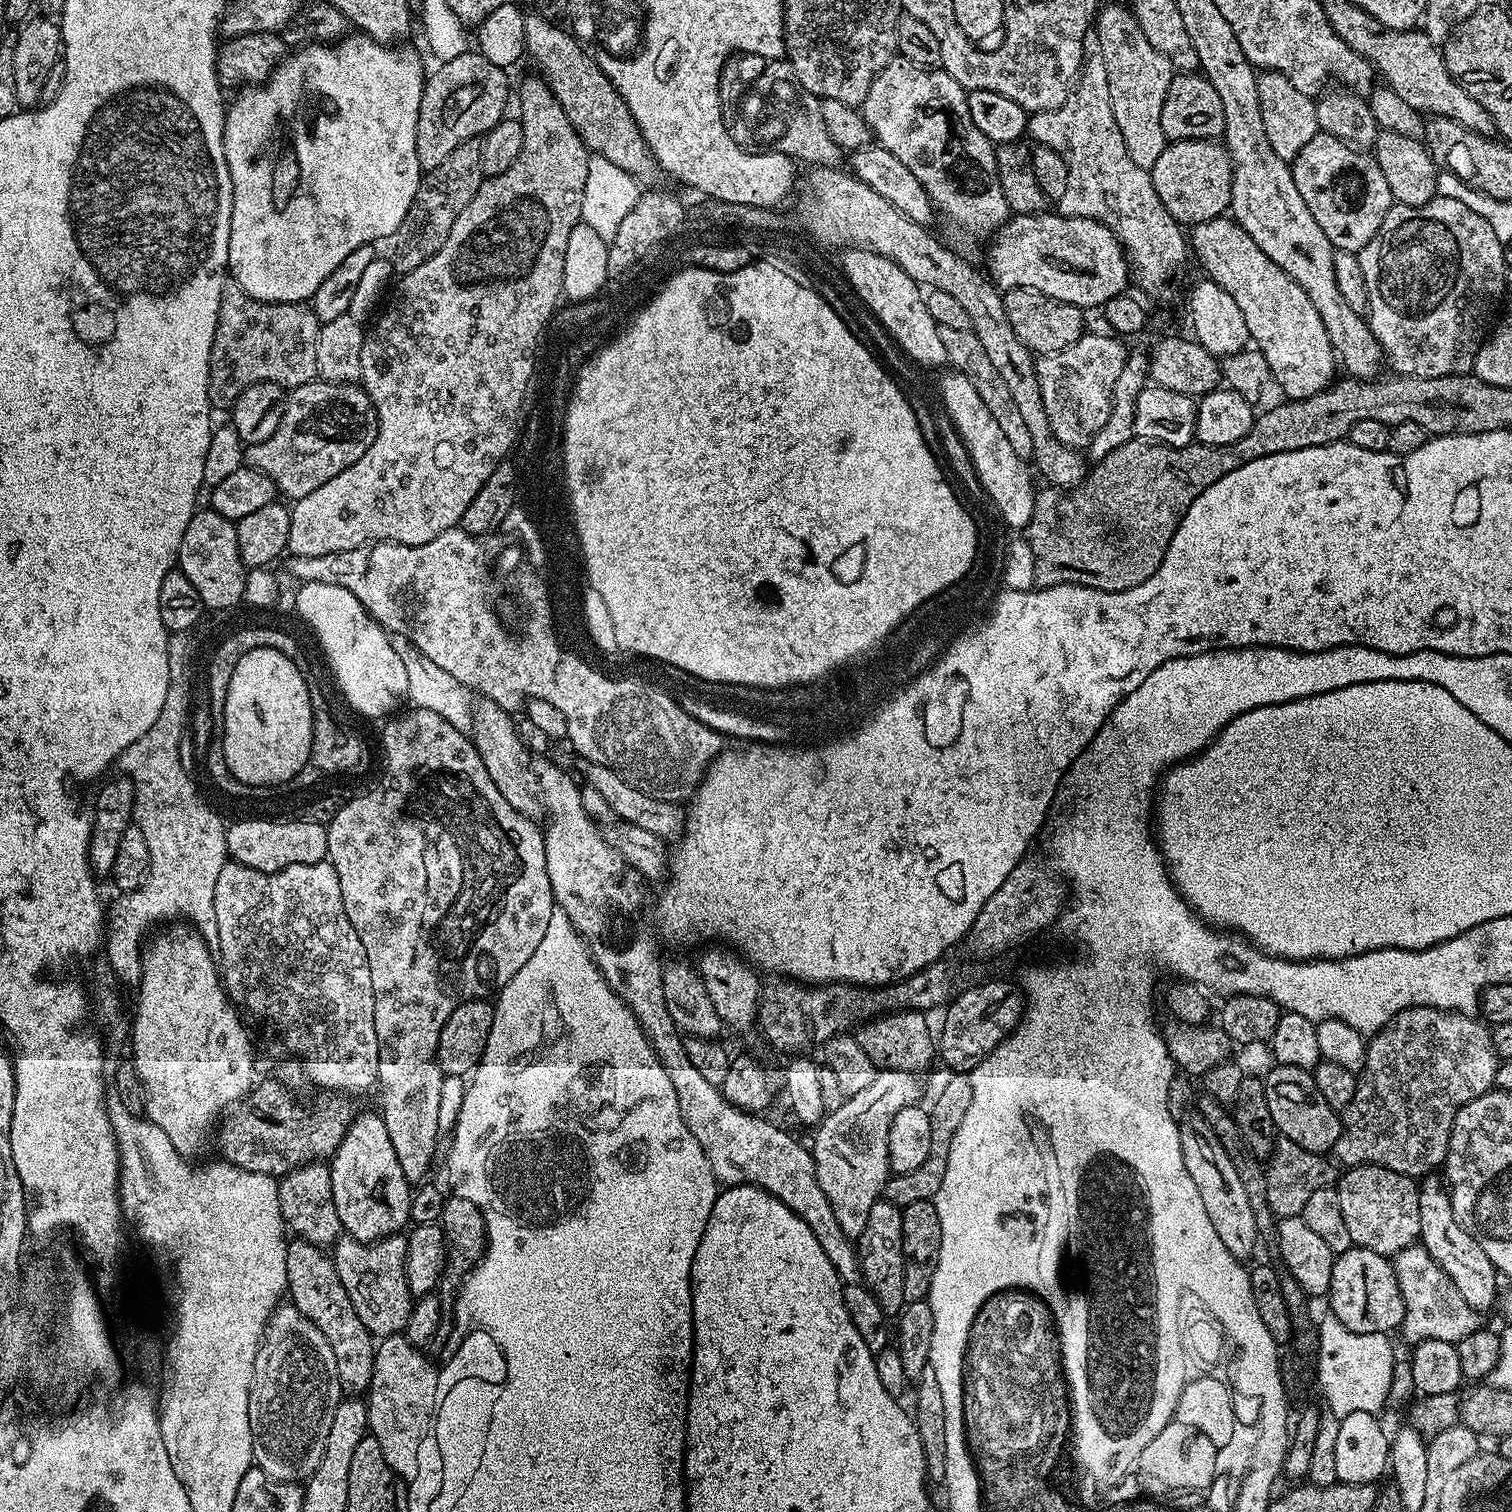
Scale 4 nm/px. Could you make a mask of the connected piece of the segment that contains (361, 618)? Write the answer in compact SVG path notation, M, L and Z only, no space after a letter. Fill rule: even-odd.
M310 582L300 584L296 592L296 612L304 616L306 623L312 627L328 664L332 667L332 676L336 679L339 695L346 695L352 700L349 705L353 713L361 712L364 716L384 716L395 713L401 707L400 699L405 699L406 666L402 666L402 658L398 658L398 650L394 650L392 636L381 628L379 622L342 586L326 586L326 582Z

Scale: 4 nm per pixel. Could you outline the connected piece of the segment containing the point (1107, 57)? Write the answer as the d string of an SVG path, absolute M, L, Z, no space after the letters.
M1108 4L1099 9L1094 17L1094 36L1096 32L1096 40L1098 45L1098 51L1102 62L1106 66L1106 82L1110 86L1110 106L1114 106L1114 122L1118 122L1118 130L1122 130L1122 142L1126 142L1126 150L1130 154L1130 159L1135 162L1136 165L1151 170L1154 166L1154 162L1158 162L1158 158L1162 154L1164 145L1166 143L1166 137L1162 130L1162 102L1166 102L1166 94L1170 90L1170 82L1174 75L1174 69L1172 63L1166 58L1166 54L1158 54L1158 50L1154 50L1154 46L1150 46L1150 42L1146 39L1146 34L1142 34L1142 26L1138 26L1135 16L1127 7L1124 8L1120 4Z

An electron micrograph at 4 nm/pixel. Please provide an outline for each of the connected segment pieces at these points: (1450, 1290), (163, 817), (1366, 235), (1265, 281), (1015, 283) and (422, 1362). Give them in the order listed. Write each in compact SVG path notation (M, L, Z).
M1419 1243L1411 1244L1406 1250L1402 1250L1394 1258L1396 1281L1398 1290L1402 1290L1402 1302L1404 1303L1404 1323L1402 1333L1409 1340L1409 1345L1421 1344L1424 1340L1441 1340L1451 1344L1459 1344L1466 1334L1474 1334L1481 1331L1481 1313L1471 1308L1458 1294L1454 1282L1430 1258L1430 1254Z
M176 680L176 684L168 684L166 702L154 726L150 726L150 730L146 730L146 734L142 734L138 742L134 742L120 755L119 771L131 779L136 791L134 823L142 830L146 846L150 846L152 861L144 885L136 892L121 895L120 901L113 908L111 905L110 916L111 919L113 916L114 919L120 920L124 916L124 911L133 912L144 924L150 923L151 920L172 922L177 918L183 918L203 936L209 946L212 946L218 938L218 926L214 918L214 882L218 882L218 874L229 859L228 837L221 813L199 796L197 787L189 787L182 771L186 760L185 757L180 757L180 743L184 740L187 724L187 717L184 715L184 684Z
M1319 131L1302 146L1290 161L1294 186L1302 194L1314 222L1322 226L1322 234L1330 238L1333 249L1359 254L1378 234L1386 214L1394 203L1390 186L1386 186L1378 162L1367 151L1351 148L1346 142Z
M1227 215L1207 220L1201 224L1191 225L1190 248L1200 259L1204 267L1203 275L1213 280L1234 302L1238 302L1238 310L1242 310L1242 318L1246 318L1246 330L1251 343L1264 355L1272 371L1272 380L1285 393L1289 400L1305 400L1318 394L1323 388L1329 387L1337 379L1338 354L1332 349L1330 334L1326 334L1326 326L1322 326L1322 318L1318 310L1314 310L1314 302L1306 298L1306 290L1294 282L1294 278L1287 276L1277 264L1270 262L1266 254L1254 243L1254 238L1242 230L1236 221Z
M1045 210L1043 212L1033 212L1030 216L1021 216L1019 214L1013 215L1004 225L999 228L991 237L990 243L992 245L988 248L988 268L986 267L987 275L990 277L993 284L1001 290L1011 288L1026 288L1040 292L1043 295L1048 295L1050 298L1059 301L1061 304L1073 304L1085 310L1091 308L1099 309L1107 300L1115 296L1125 295L1124 288L1130 284L1130 260L1126 255L1126 249L1120 243L1119 238L1107 228L1106 225L1101 224L1099 220L1091 220L1090 218L1078 218L1077 216L1061 216L1052 210Z
M404 1334L385 1336L376 1344L376 1357L372 1371L372 1387L366 1393L368 1405L368 1430L370 1435L378 1438L378 1446L382 1446L382 1454L386 1457L386 1466L390 1466L393 1477L411 1482L418 1470L418 1458L422 1454L422 1440L427 1437L427 1429L418 1428L423 1422L429 1423L436 1409L436 1386L439 1376L437 1365L432 1365L419 1347L413 1347Z

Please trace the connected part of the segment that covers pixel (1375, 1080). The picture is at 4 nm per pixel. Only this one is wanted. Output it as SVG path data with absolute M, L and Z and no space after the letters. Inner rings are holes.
M1418 1006L1398 1013L1367 1045L1364 1071L1357 1079L1356 1093L1350 1106L1342 1112L1335 1159L1344 1166L1377 1164L1413 1178L1435 1173L1448 1153L1448 1139L1457 1110L1466 1106L1466 1102L1474 1102L1474 1098L1493 1091L1501 1059L1492 1045L1491 1031L1475 1015Z

